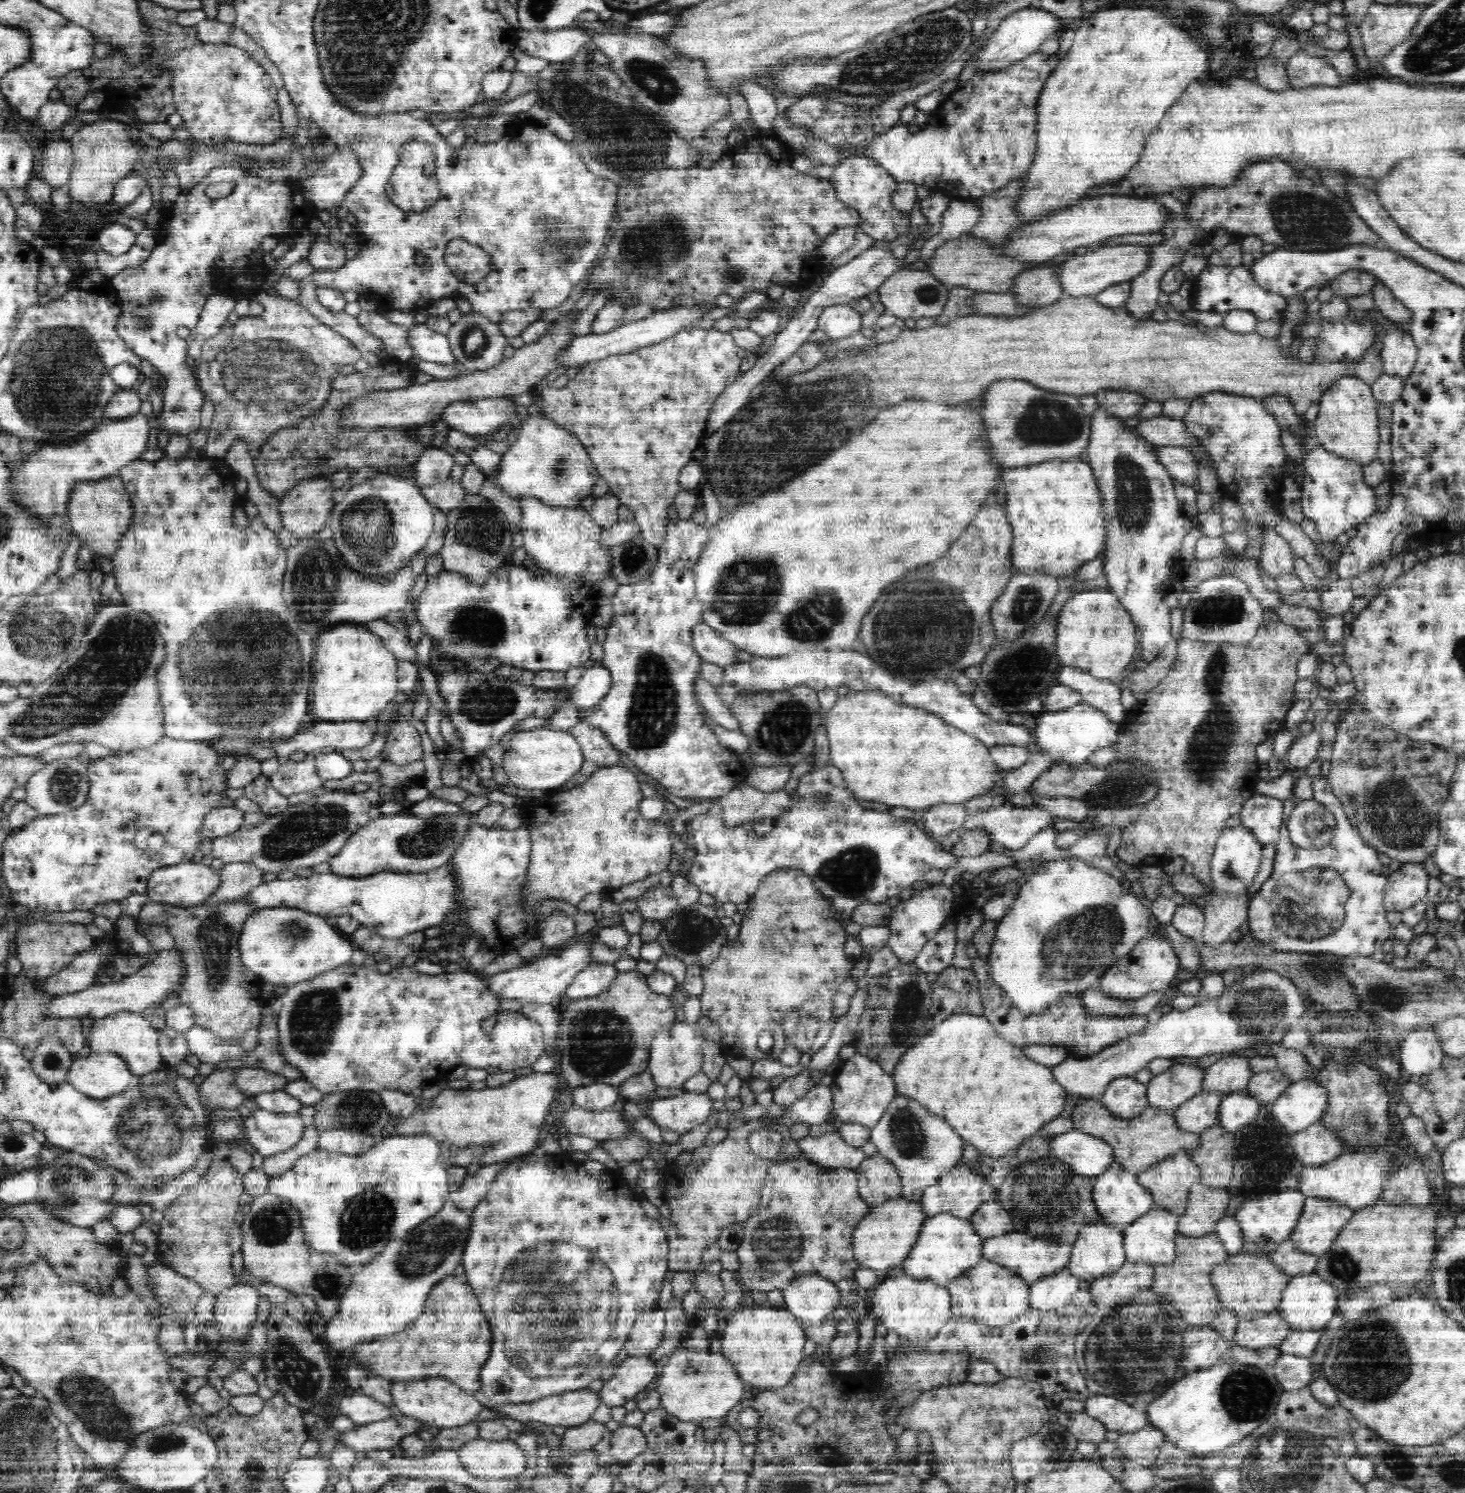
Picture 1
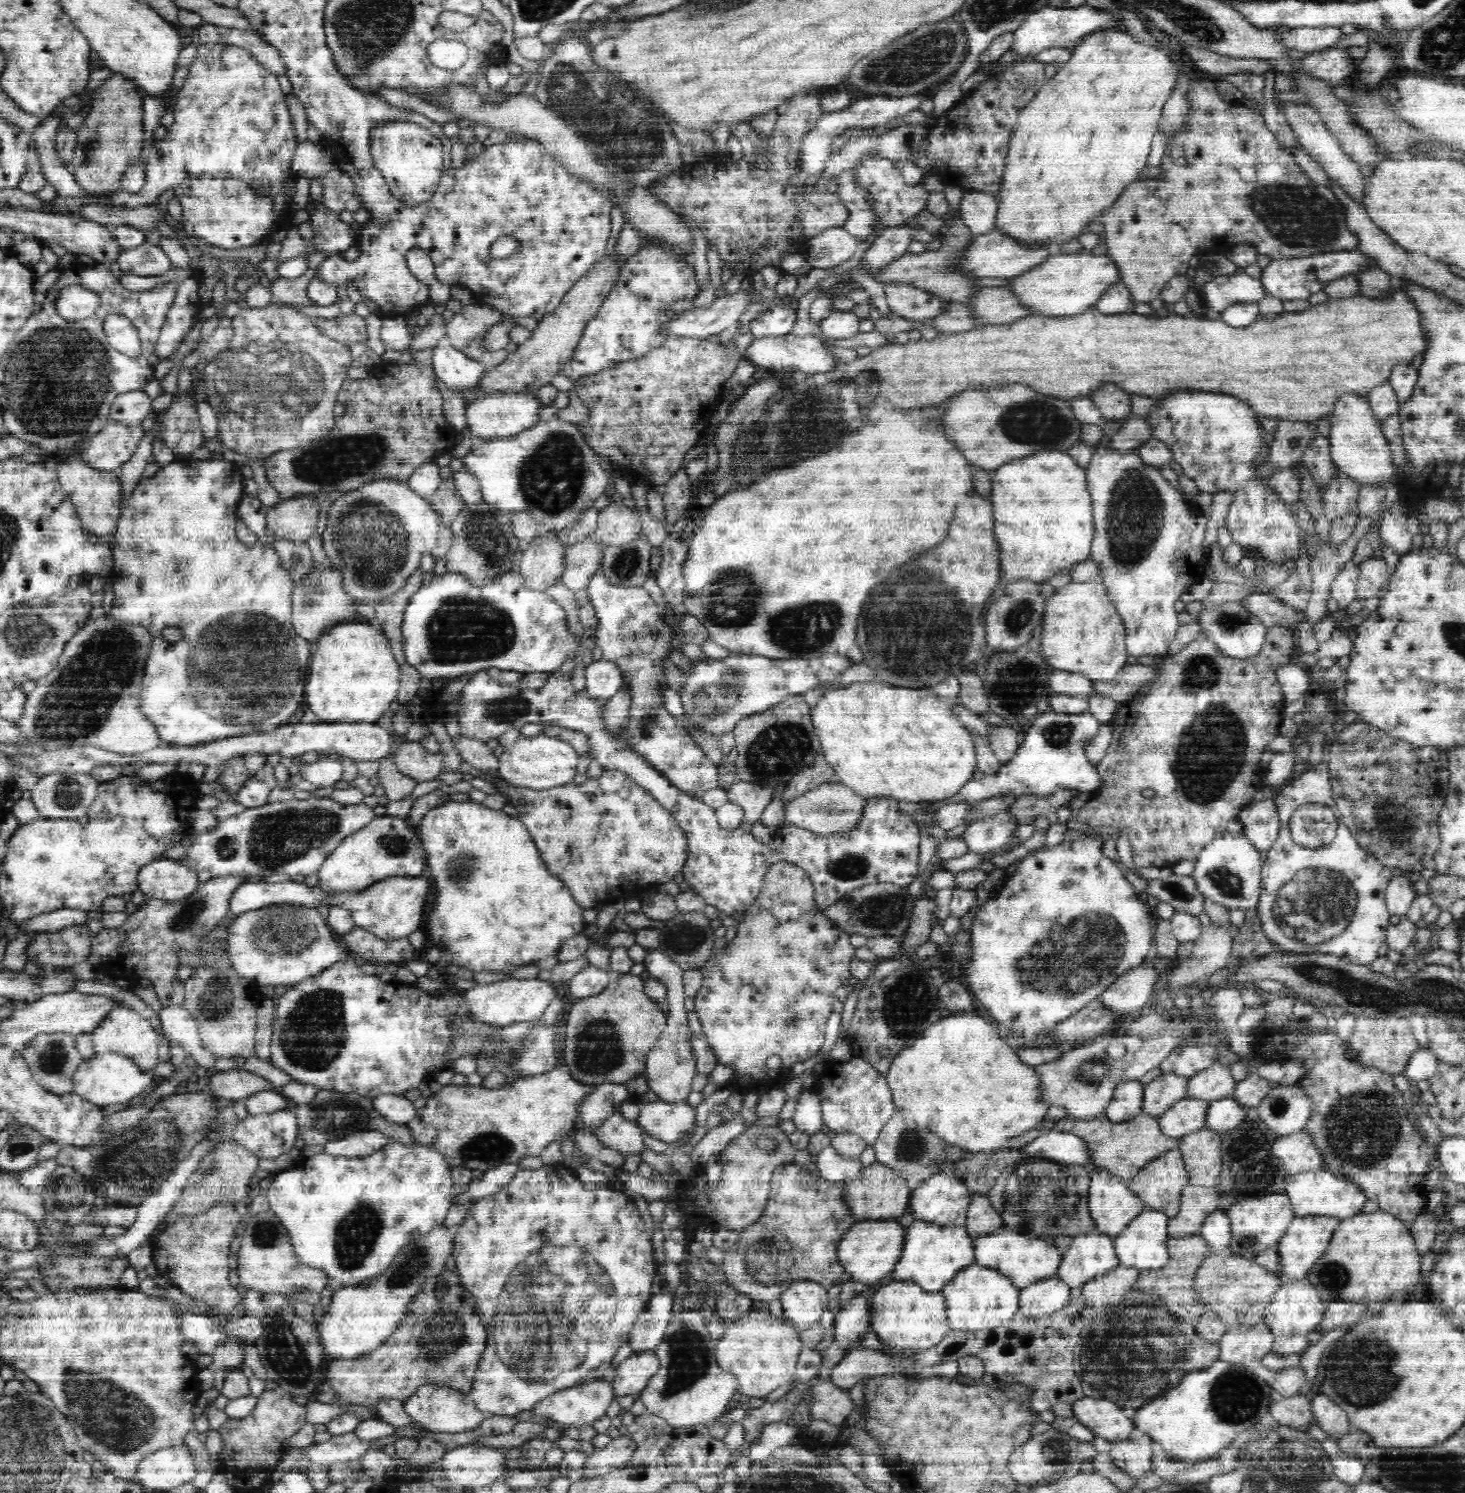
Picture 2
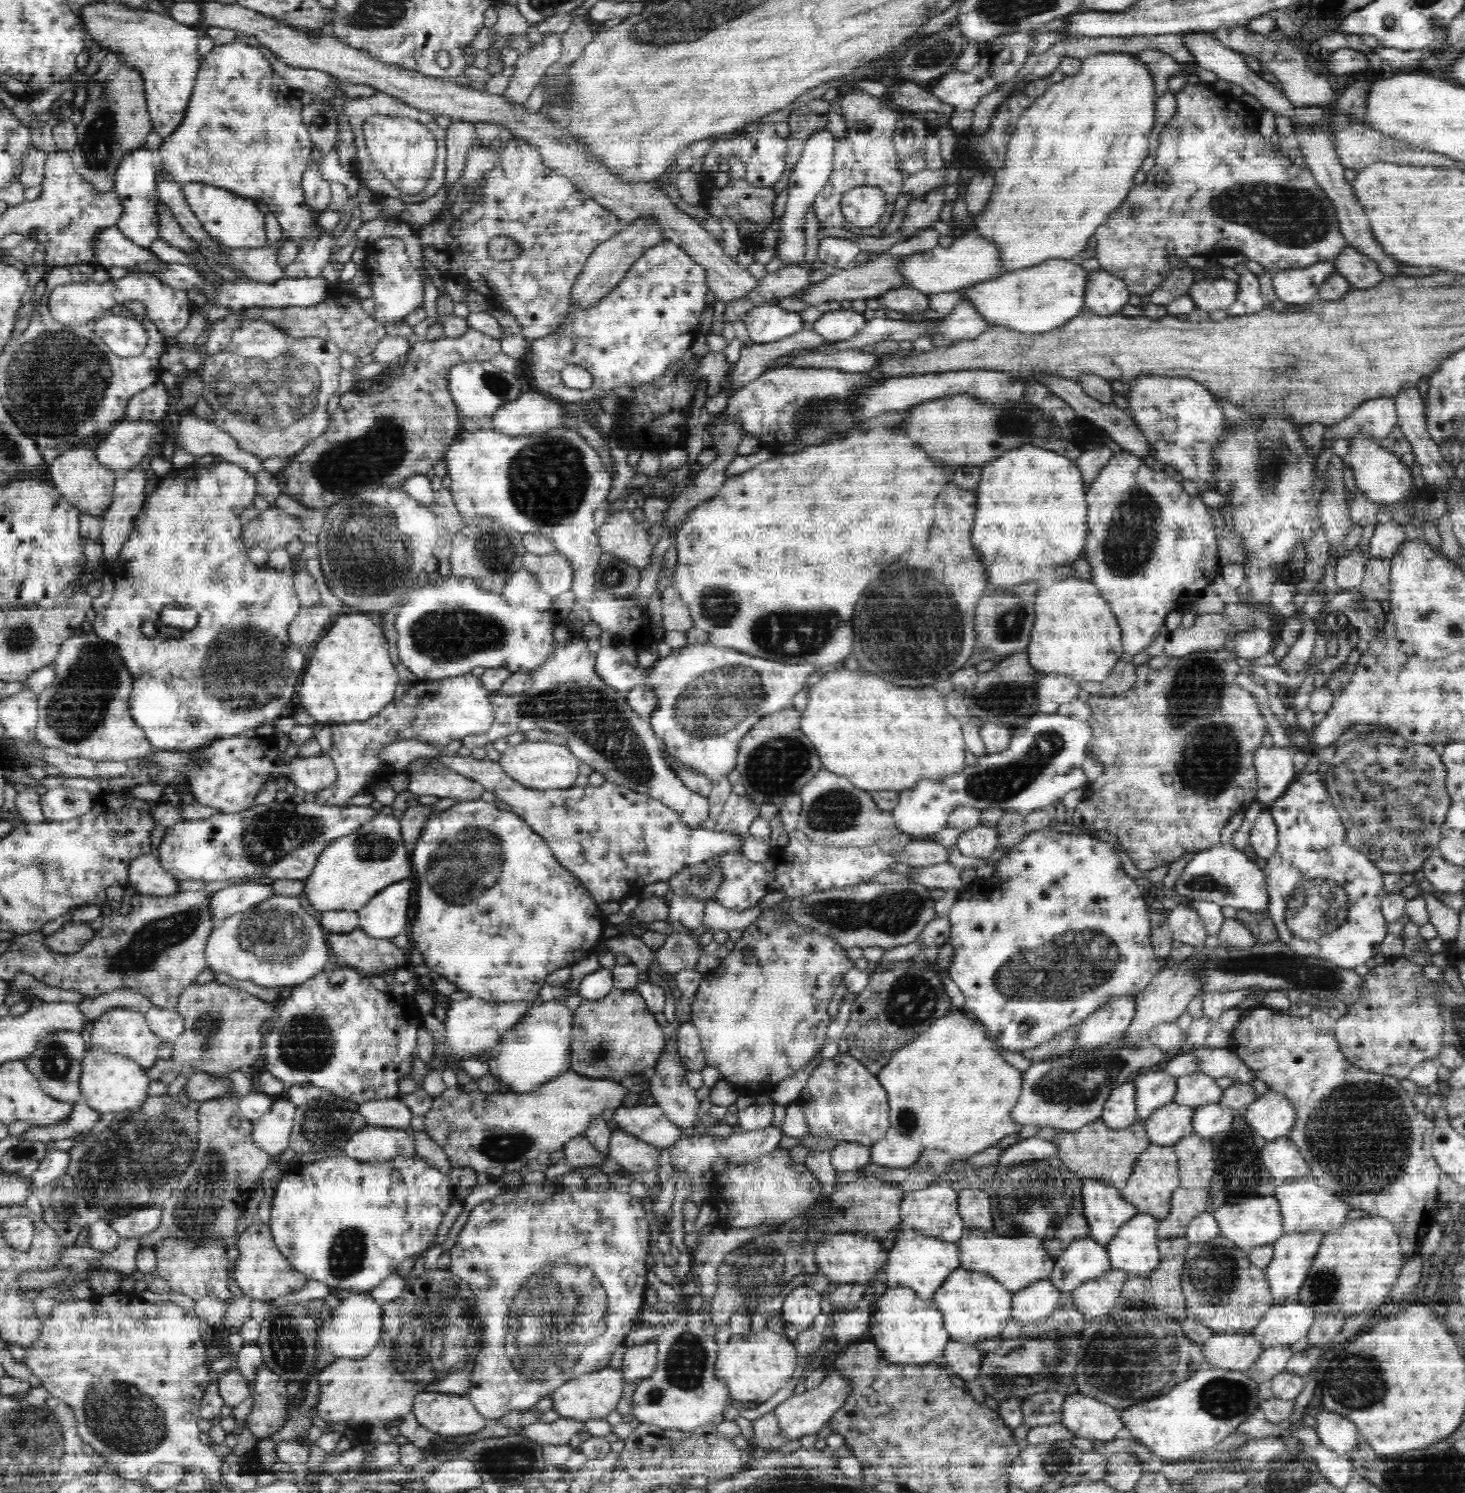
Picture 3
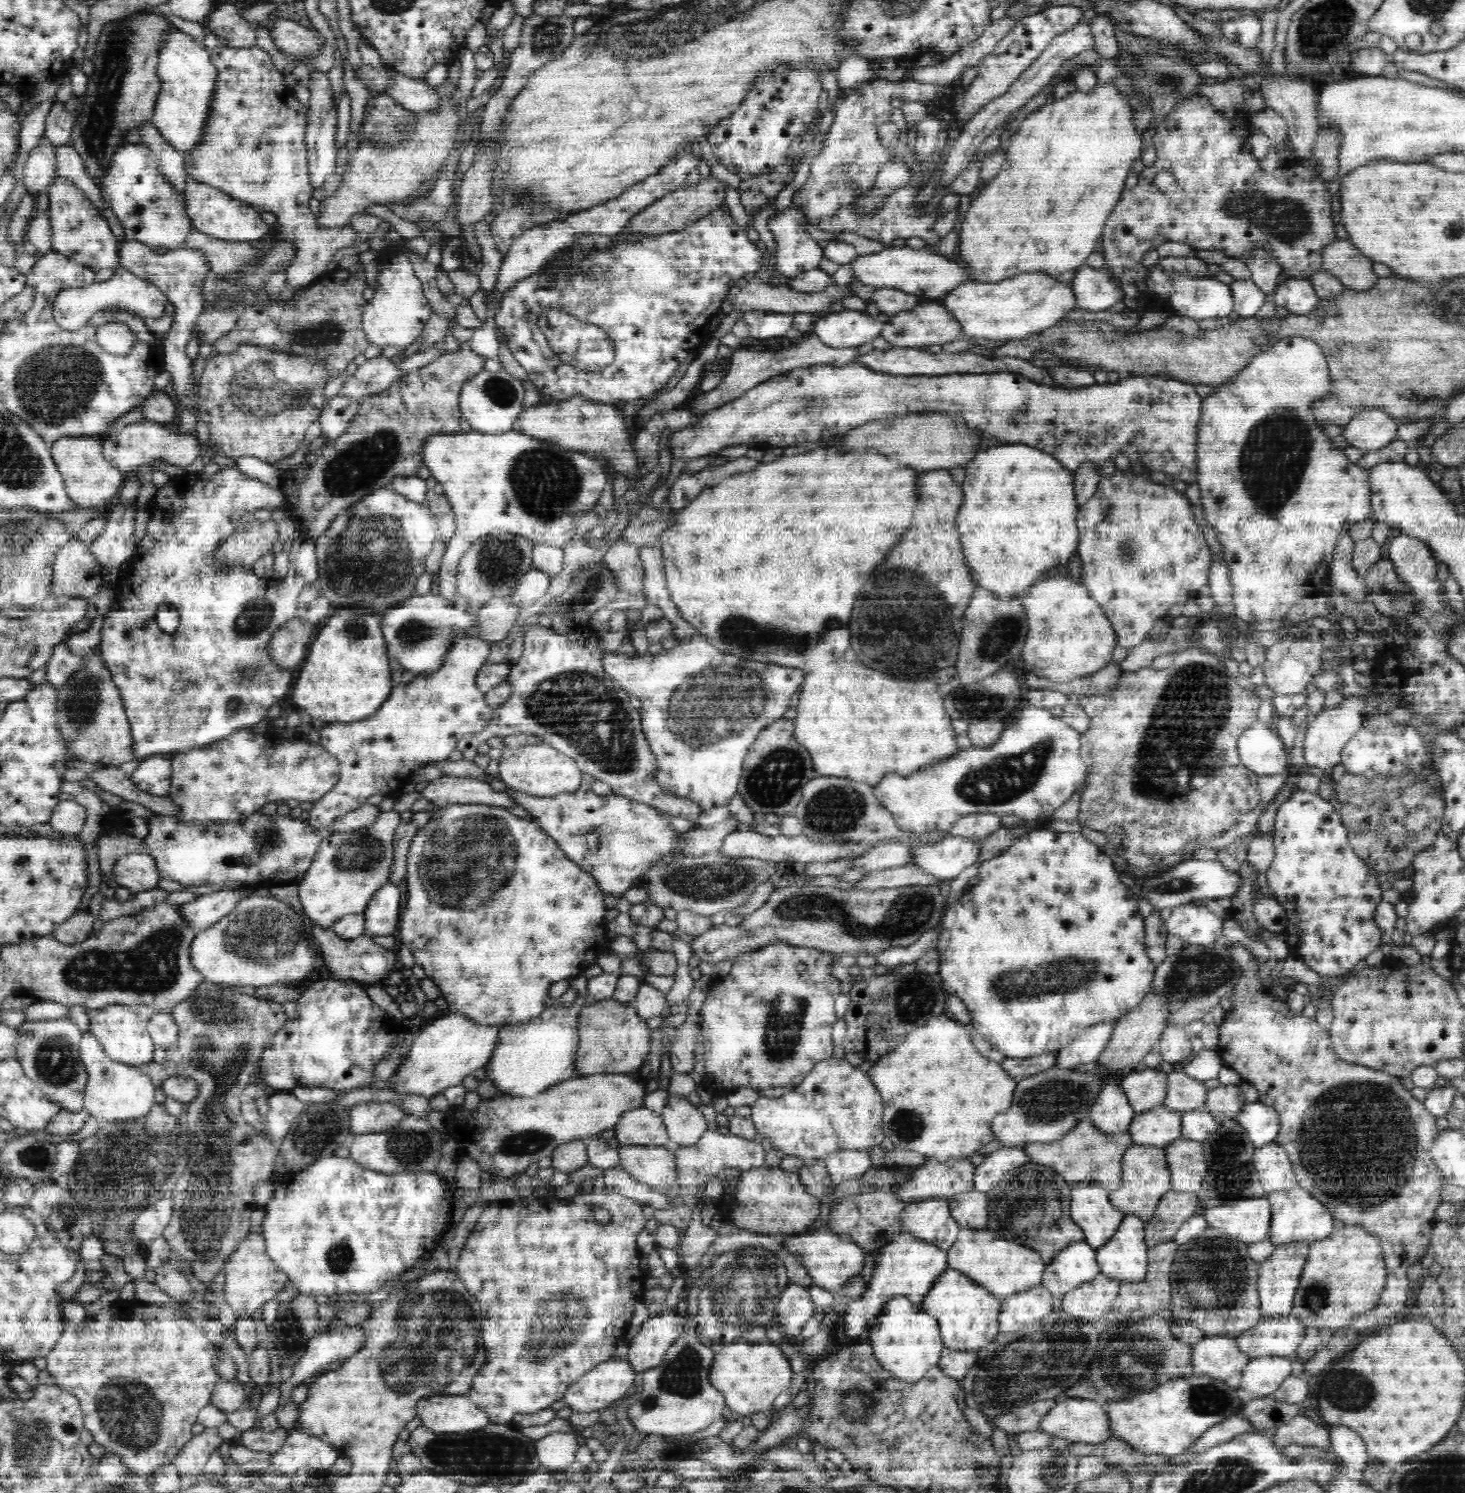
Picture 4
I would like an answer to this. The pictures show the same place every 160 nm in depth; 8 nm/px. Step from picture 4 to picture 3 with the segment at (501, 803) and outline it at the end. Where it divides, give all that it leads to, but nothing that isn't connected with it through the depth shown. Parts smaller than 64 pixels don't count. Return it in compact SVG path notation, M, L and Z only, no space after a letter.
M432 765L419 767L412 773L406 770L409 776L407 790L421 796L434 795L441 798L456 798L456 800L478 800L485 791L484 785L470 778L463 778L455 774L448 777L440 776L440 769Z

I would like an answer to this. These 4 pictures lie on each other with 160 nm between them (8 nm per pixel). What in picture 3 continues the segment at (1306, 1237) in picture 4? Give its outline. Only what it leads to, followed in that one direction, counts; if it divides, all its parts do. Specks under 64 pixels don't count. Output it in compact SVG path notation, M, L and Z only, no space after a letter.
M1306 1176L1281 1184L1275 1188L1273 1195L1279 1201L1280 1213L1284 1218L1283 1229L1286 1234L1316 1228L1324 1234L1330 1233L1337 1228L1342 1228L1351 1209L1342 1197L1336 1196L1331 1189L1324 1188L1316 1180L1306 1178Z

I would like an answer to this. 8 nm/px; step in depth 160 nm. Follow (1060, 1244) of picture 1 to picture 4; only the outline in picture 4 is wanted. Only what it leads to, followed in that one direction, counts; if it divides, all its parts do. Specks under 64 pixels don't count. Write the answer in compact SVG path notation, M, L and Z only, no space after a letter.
M962 1227L954 1244L947 1250L948 1266L970 1276L976 1284L982 1284L988 1292L1002 1300L1040 1285L1047 1268L1040 1253L994 1234L988 1229Z

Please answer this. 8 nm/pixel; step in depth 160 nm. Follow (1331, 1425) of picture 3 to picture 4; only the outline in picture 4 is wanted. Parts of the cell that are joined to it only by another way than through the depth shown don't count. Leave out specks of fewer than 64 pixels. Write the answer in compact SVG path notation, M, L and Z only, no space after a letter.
M1331 1426L1330 1450L1339 1461L1344 1460L1344 1464L1352 1466L1354 1470L1364 1470L1368 1466L1368 1452L1364 1440L1350 1428L1344 1426Z

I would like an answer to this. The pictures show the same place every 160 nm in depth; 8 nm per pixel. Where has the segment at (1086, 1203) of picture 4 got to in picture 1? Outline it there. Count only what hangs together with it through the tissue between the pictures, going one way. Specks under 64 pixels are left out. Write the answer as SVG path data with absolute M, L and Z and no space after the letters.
M1113 1162L1106 1171L1095 1177L1093 1201L1104 1223L1116 1225L1123 1230L1134 1220L1140 1219L1140 1216L1148 1214L1155 1208L1151 1192L1139 1183L1138 1176L1128 1172L1117 1162Z

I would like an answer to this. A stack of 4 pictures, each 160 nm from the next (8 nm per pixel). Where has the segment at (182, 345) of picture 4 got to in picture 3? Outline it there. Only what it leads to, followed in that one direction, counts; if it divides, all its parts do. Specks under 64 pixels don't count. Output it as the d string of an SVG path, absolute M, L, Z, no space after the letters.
M116 225L102 228L94 234L92 244L98 264L104 268L128 267L138 273L149 272L153 277L163 264L150 249L142 248L124 236Z

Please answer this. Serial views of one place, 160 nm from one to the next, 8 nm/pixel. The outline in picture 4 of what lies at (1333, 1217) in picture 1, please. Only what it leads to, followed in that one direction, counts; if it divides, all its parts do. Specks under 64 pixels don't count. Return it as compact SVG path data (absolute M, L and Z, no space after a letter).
M1304 1241L1278 1244L1270 1258L1259 1264L1257 1288L1259 1289L1262 1318L1288 1316L1290 1314L1309 1248L1310 1242Z

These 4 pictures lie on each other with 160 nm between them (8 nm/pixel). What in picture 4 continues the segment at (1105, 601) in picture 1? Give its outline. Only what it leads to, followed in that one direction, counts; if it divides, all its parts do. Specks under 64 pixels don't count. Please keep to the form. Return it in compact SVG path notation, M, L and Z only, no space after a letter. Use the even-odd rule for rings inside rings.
M1064 578L1046 579L1035 582L1028 594L1023 592L1019 597L1030 626L1021 657L1032 674L1068 682L1095 675L1112 662L1116 632L1082 584ZM1040 662L1044 662L1044 668L1038 668Z

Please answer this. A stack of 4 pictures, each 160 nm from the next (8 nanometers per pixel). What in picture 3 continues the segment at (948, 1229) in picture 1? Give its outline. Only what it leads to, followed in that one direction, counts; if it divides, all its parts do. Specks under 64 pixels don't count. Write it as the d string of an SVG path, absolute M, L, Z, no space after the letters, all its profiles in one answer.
M904 1228L897 1234L895 1243L888 1253L888 1262L884 1265L884 1280L881 1290L908 1286L916 1291L919 1297L932 1300L934 1293L941 1287L947 1276L959 1266L959 1245L955 1241L944 1241L932 1236L924 1236L914 1229Z

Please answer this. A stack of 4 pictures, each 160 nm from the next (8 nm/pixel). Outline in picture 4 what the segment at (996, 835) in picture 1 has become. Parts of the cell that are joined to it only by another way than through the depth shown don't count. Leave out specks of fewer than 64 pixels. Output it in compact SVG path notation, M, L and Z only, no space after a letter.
M947 834L935 844L910 847L909 864L926 871L926 874L939 880L956 879L964 870L977 861L980 854L980 842L974 842L964 836Z

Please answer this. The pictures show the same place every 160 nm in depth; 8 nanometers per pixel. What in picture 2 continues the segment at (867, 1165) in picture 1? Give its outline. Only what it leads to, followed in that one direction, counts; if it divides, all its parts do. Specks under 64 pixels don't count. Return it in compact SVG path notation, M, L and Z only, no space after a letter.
M879 1162L864 1167L854 1178L844 1183L847 1189L847 1204L851 1206L852 1217L856 1223L870 1220L889 1220L890 1217L900 1218L909 1206L911 1195L908 1181L900 1173L886 1164Z

